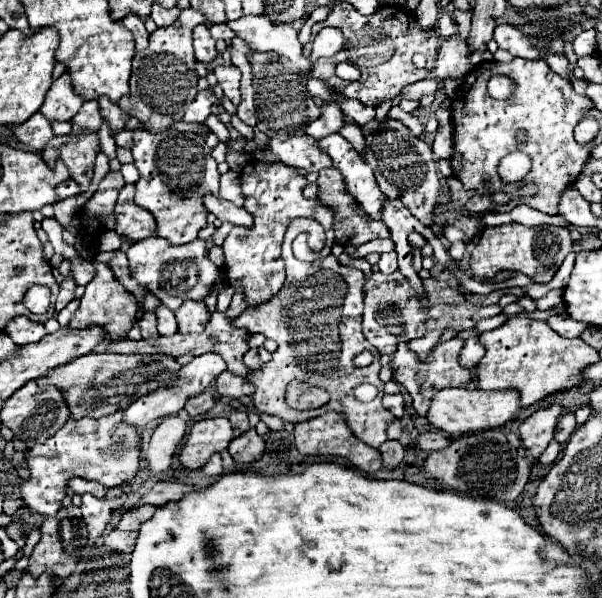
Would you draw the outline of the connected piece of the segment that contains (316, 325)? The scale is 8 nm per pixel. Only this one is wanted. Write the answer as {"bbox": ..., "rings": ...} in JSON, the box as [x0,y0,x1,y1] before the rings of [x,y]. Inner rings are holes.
{"bbox":[232,265,394,449],"rings":[[[338,265],[338,275],[326,283],[316,285],[286,285],[270,303],[262,303],[258,311],[246,309],[232,325],[246,327],[250,331],[262,333],[268,339],[278,341],[276,355],[258,371],[250,371],[250,379],[256,387],[252,395],[254,407],[262,413],[276,415],[288,423],[300,423],[312,417],[318,417],[326,411],[336,411],[344,415],[348,427],[354,435],[366,445],[378,449],[388,437],[386,427],[394,421],[394,415],[382,407],[384,383],[378,377],[380,371],[380,353],[376,347],[370,347],[362,333],[362,313],[364,313],[364,273],[352,267]],[[254,325],[254,327],[252,327]],[[370,349],[374,361],[368,367],[356,367],[354,357]],[[290,379],[300,379],[310,385],[322,387],[332,393],[332,401],[322,409],[312,411],[294,411],[284,401],[284,389]],[[362,383],[378,387],[378,397],[370,403],[362,403],[354,397],[354,389]]]}

